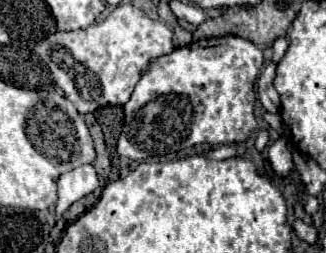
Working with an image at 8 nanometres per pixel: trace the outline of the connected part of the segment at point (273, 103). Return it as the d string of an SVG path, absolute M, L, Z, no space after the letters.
M269 61L257 80L258 98L261 99L261 105L265 107L265 111L269 113L279 113L279 95L273 86L276 69L277 65Z

